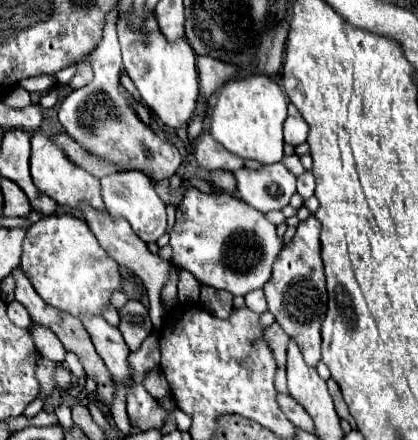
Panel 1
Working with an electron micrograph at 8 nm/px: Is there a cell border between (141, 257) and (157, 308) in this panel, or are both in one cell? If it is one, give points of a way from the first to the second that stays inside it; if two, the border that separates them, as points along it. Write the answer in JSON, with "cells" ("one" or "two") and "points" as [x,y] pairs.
{"cells":"one","points":[[154,283]]}

